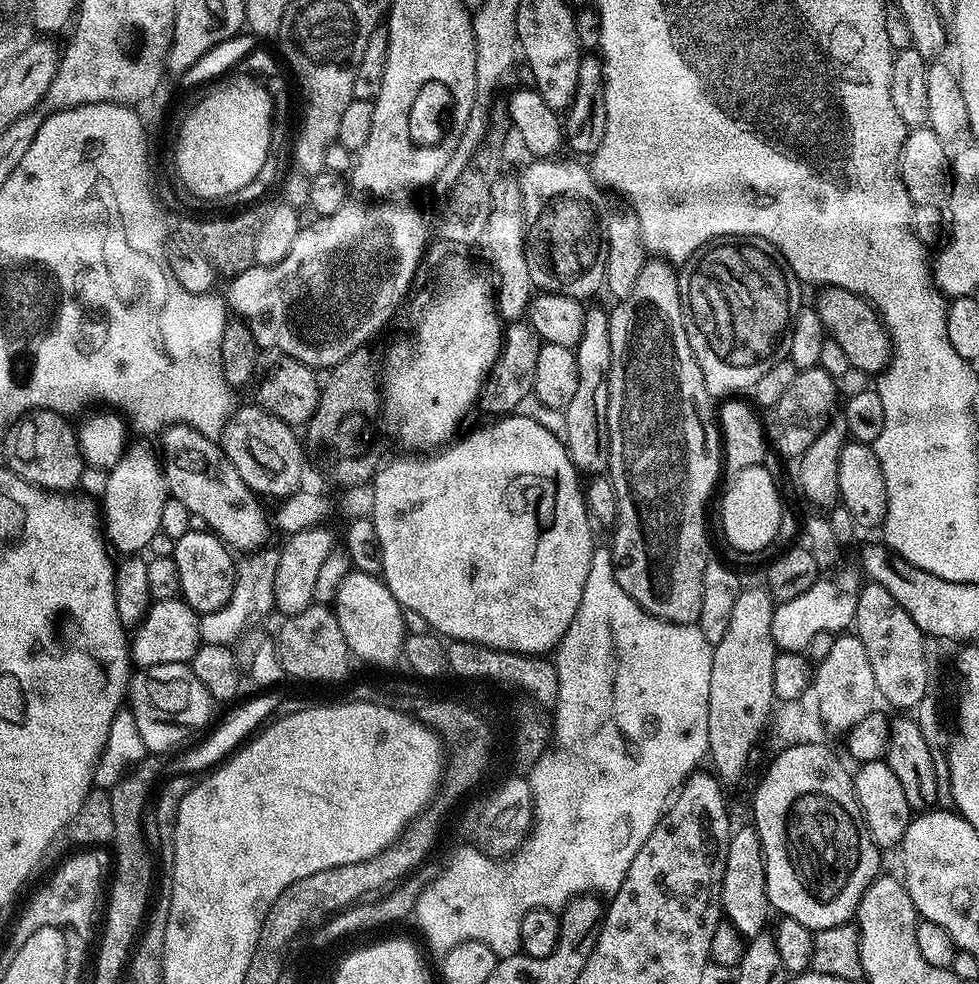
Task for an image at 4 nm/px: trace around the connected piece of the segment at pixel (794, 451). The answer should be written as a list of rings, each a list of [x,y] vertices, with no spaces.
[[[819,366],[797,371],[794,382],[790,382],[786,394],[778,398],[776,407],[771,413],[772,420],[776,423],[773,428],[770,428],[770,440],[775,451],[777,448],[784,456],[798,458],[813,444],[814,438],[822,434],[822,430],[828,425],[833,415],[832,407],[836,404],[836,388],[838,388],[837,381]]]

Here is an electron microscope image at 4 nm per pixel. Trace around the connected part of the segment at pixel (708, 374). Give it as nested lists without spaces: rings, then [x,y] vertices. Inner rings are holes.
[[[728,238],[723,242],[709,243],[693,254],[689,260],[684,261],[678,272],[678,283],[680,285],[680,305],[684,311],[686,338],[690,342],[690,350],[698,362],[698,366],[702,370],[702,378],[706,382],[706,390],[714,398],[728,398],[733,394],[747,393],[756,385],[758,378],[762,378],[762,374],[766,374],[766,370],[770,370],[770,366],[788,359],[790,338],[792,337],[792,321],[802,307],[802,301],[800,301],[801,285],[794,282],[788,265],[784,263],[784,257],[772,245],[765,244],[755,238]]]

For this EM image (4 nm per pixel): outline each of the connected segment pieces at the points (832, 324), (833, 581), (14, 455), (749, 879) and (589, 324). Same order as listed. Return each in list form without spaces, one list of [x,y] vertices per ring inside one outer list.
[[[825,287],[821,292],[824,293],[820,296],[818,311],[824,323],[825,333],[831,340],[838,342],[838,346],[842,346],[855,371],[874,374],[873,376],[883,373],[891,364],[894,353],[891,337],[878,311],[863,296],[855,296],[841,288]]]
[[[844,568],[837,576],[821,575],[820,579],[814,582],[814,586],[806,590],[806,594],[798,594],[798,598],[777,603],[772,623],[772,637],[779,651],[804,652],[817,634],[840,634],[853,627],[858,610],[858,594],[862,587],[861,573],[856,568],[855,570]]]
[[[34,408],[19,416],[2,437],[4,460],[11,471],[28,484],[36,484],[53,494],[68,494],[86,471],[84,456],[80,453],[80,438],[75,427],[68,425],[67,415]]]
[[[737,827],[730,838],[730,850],[726,850],[726,870],[720,895],[723,915],[745,938],[751,938],[769,927],[770,905],[766,894],[766,870],[760,835],[755,827]]]
[[[589,307],[584,313],[582,338],[574,351],[578,362],[578,391],[570,406],[563,409],[564,432],[568,456],[577,473],[604,474],[608,472],[608,460],[613,456],[610,446],[612,433],[608,430],[608,375],[610,374],[610,322],[609,313]]]

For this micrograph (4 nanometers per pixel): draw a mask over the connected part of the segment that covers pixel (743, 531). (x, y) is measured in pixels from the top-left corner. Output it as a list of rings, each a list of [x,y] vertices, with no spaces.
[[[750,466],[731,477],[724,501],[720,504],[720,520],[724,523],[724,536],[741,554],[762,550],[778,534],[778,522],[782,505],[776,480],[767,472],[767,467]]]

